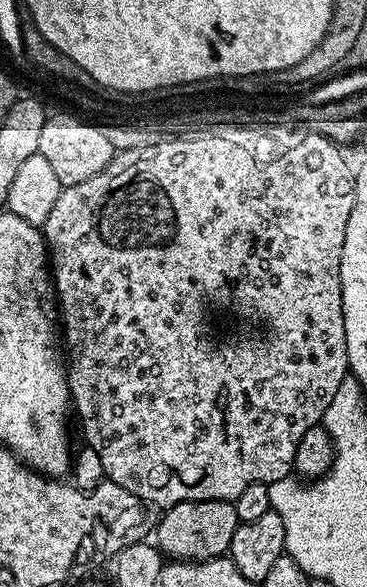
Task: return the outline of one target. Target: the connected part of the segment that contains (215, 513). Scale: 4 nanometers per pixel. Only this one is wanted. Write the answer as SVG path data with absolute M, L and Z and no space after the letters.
M198 500L181 502L166 509L158 517L157 527L153 533L159 551L164 557L175 562L216 560L218 556L230 553L233 534L237 527L235 507L236 505L229 500Z

